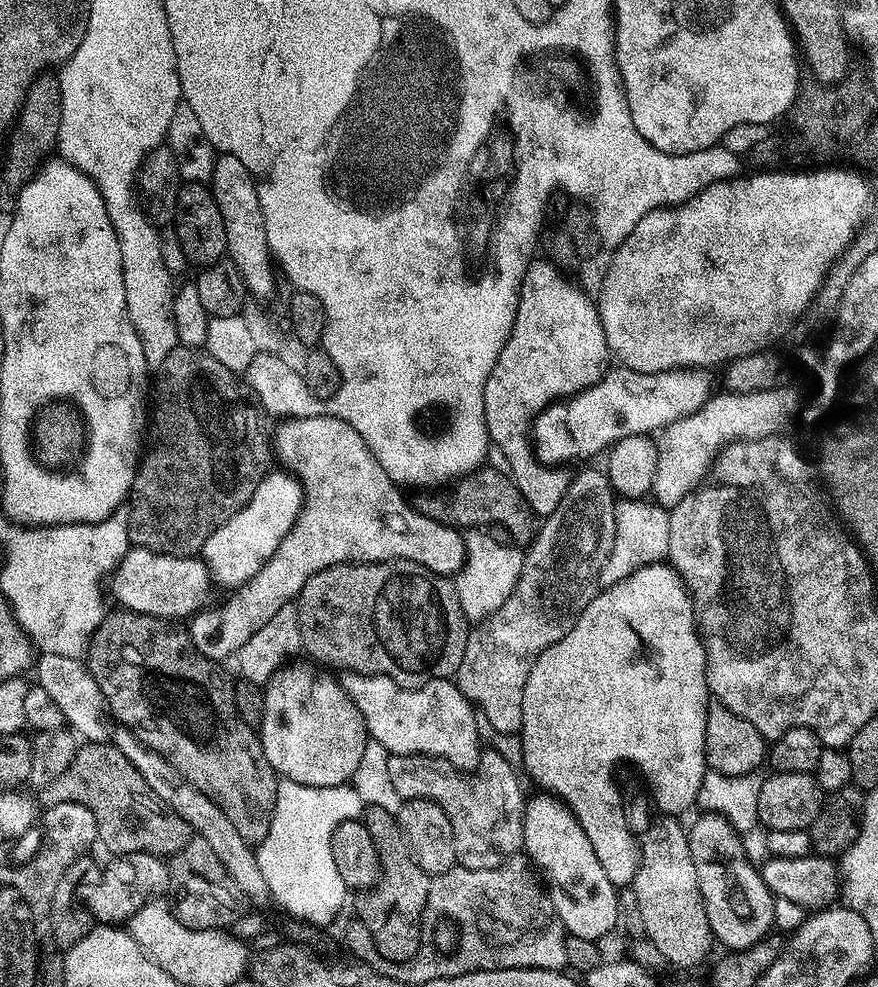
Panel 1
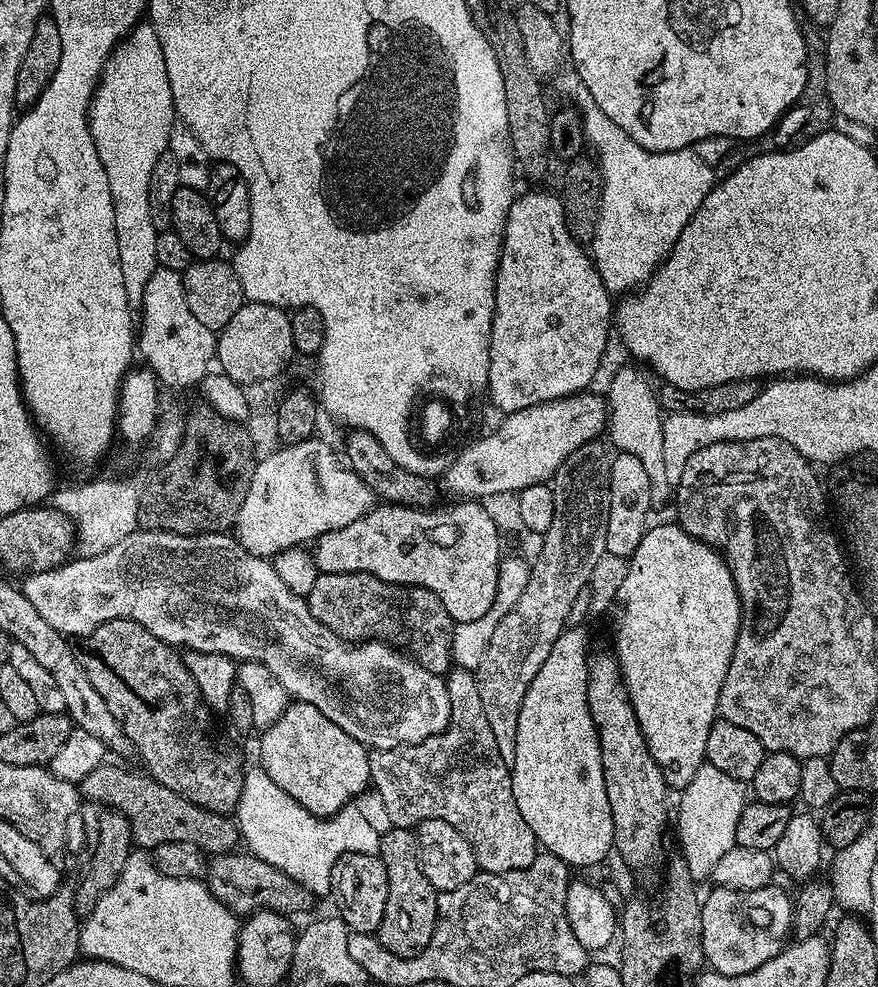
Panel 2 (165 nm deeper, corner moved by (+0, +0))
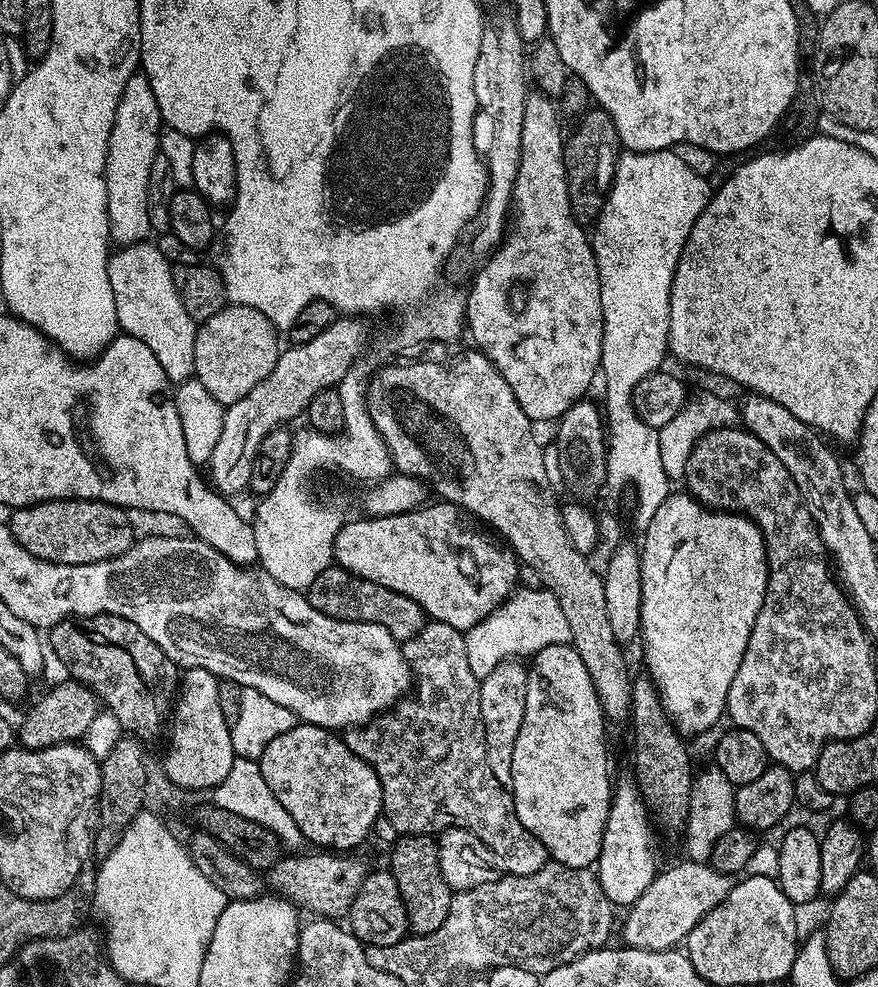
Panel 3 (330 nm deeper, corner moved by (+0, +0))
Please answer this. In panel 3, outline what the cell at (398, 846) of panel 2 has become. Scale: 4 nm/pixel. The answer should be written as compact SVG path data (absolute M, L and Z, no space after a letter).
M401 835L391 845L392 877L398 882L398 894L402 894L404 909L408 915L408 927L417 936L428 936L438 930L442 922L446 922L446 914L450 910L450 902L454 895L451 886L442 878L442 870L438 866L437 841L431 835Z

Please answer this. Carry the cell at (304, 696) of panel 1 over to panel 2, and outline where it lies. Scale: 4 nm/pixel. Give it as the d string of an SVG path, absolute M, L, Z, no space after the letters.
M301 700L290 702L285 712L267 728L260 740L263 770L294 802L315 816L329 817L349 807L369 787L372 775L368 761L369 749L350 738L342 726L334 726L322 710Z

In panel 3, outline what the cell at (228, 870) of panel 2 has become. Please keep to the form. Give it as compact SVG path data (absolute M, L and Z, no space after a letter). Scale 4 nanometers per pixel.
M312 850L309 856L296 856L300 854L284 854L274 862L272 868L267 869L266 884L273 893L295 904L297 909L304 908L316 918L339 921L347 917L350 906L362 886L362 882L369 874L369 865L366 866L356 857L356 854L333 854L328 850Z

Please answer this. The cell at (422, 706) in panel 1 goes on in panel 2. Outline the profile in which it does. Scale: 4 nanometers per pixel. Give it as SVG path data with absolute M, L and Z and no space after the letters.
M137 530L126 538L122 538L122 542L118 542L118 546L110 546L110 550L102 550L102 554L72 558L67 564L60 565L59 568L51 568L45 572L35 572L33 576L23 577L22 591L26 598L30 598L34 610L38 610L38 614L42 614L42 618L46 618L46 622L50 622L50 626L54 626L54 630L58 630L63 636L69 638L82 638L87 632L94 630L100 624L105 624L108 620L133 620L146 626L146 630L150 630L150 634L154 634L154 638L171 644L177 649L193 648L194 650L202 650L206 654L229 656L231 660L237 662L262 663L267 670L270 670L270 673L274 674L275 678L278 678L278 682L282 684L293 701L301 700L310 706L315 706L318 710L322 710L322 714L326 714L326 718L330 718L330 722L334 722L334 726L342 726L342 730L346 730L346 734L350 734L350 738L362 742L372 750L397 748L403 744L417 744L434 734L442 734L442 730L446 730L446 726L450 723L450 694L444 676L430 674L430 670L423 668L411 656L382 640L366 640L351 644L341 640L330 630L326 630L326 626L322 626L322 622L318 622L318 618L314 618L314 614L310 614L307 599L294 594L286 586L286 582L282 582L282 578L278 578L272 560L250 554L232 534L207 532L201 536L178 536L175 532Z

